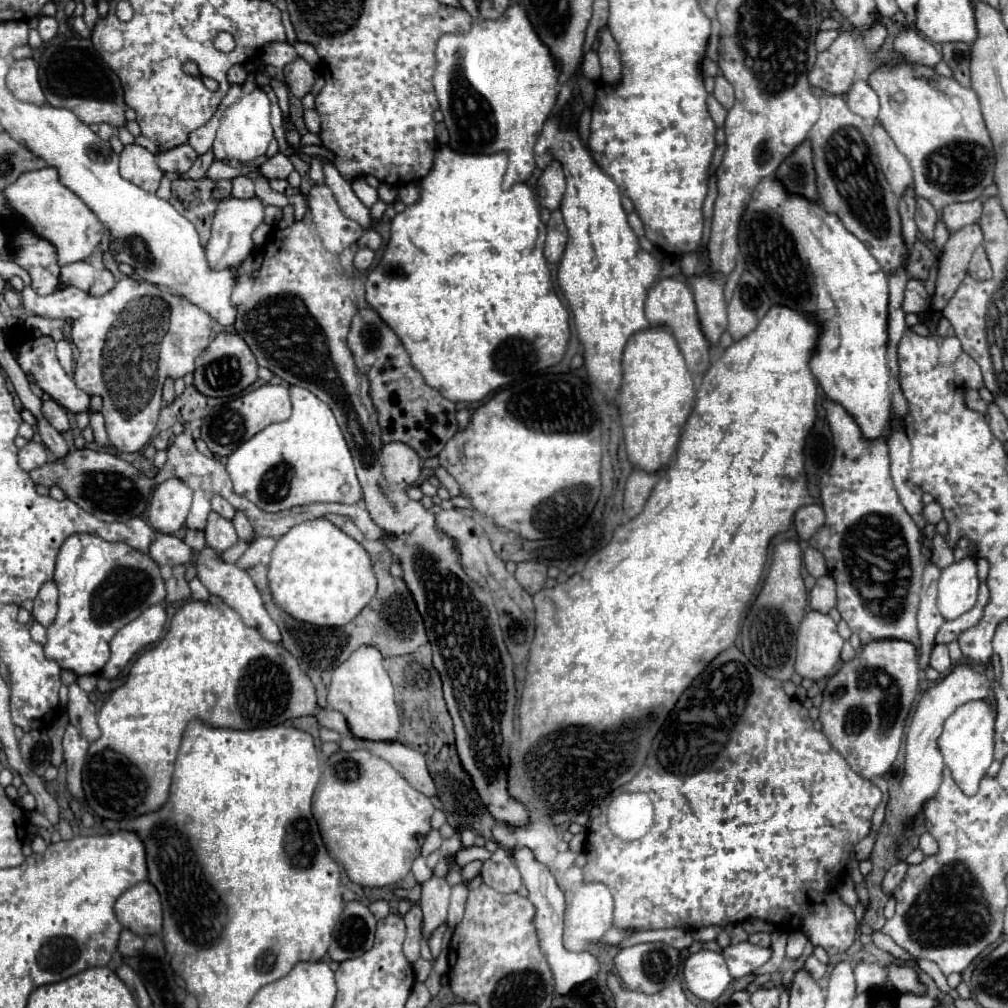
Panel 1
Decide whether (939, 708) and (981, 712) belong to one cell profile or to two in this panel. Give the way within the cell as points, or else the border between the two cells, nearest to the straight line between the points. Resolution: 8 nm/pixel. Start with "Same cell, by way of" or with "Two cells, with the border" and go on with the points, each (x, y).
Two cells, with the border (945, 767), (943, 754), (938, 744), (944, 722), (961, 705), (976, 700)

